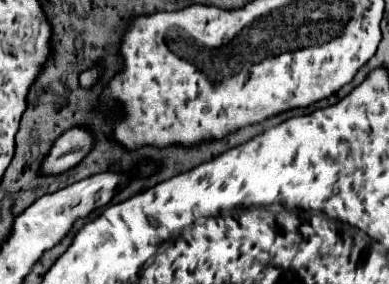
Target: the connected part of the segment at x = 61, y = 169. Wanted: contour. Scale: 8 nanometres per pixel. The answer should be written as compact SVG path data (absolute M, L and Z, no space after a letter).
M75 127L63 133L49 149L45 161L41 161L41 175L65 173L75 167L93 147L93 137L87 129Z

